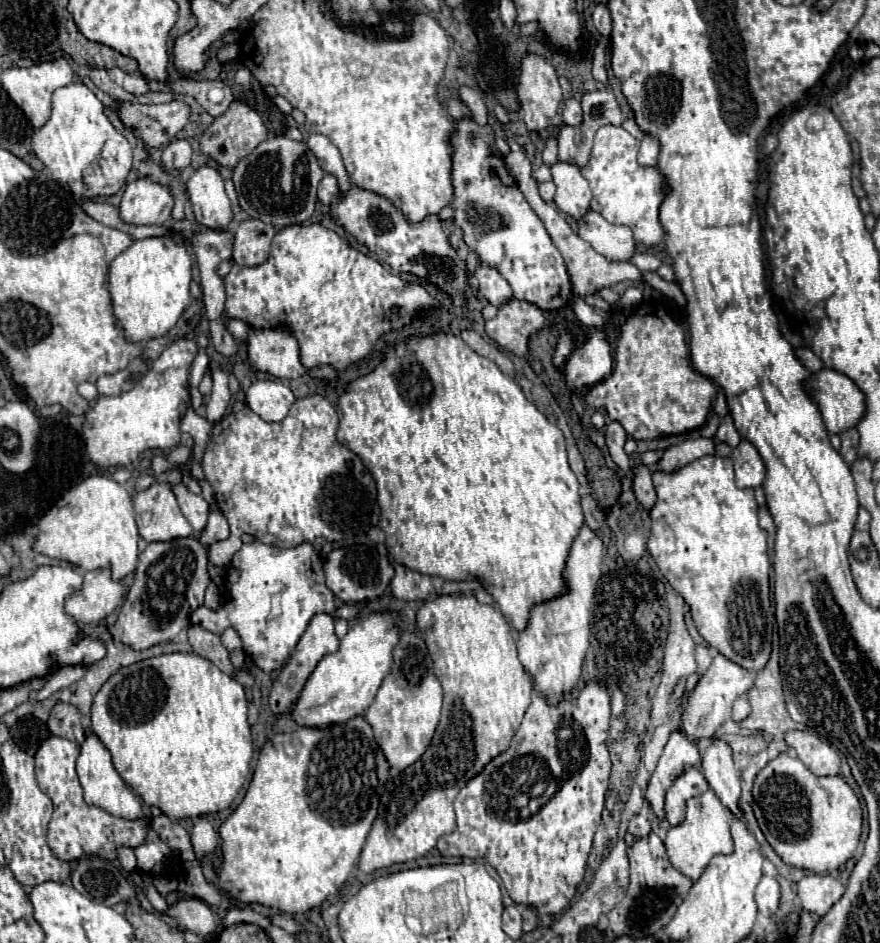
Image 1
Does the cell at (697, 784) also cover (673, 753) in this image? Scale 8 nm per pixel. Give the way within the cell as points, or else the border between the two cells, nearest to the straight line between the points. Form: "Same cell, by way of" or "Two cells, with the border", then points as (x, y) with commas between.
Two cells, with the border (665, 818), (665, 795), (668, 788), (672, 786), (674, 780), (682, 772), (685, 772), (689, 767), (697, 767)

